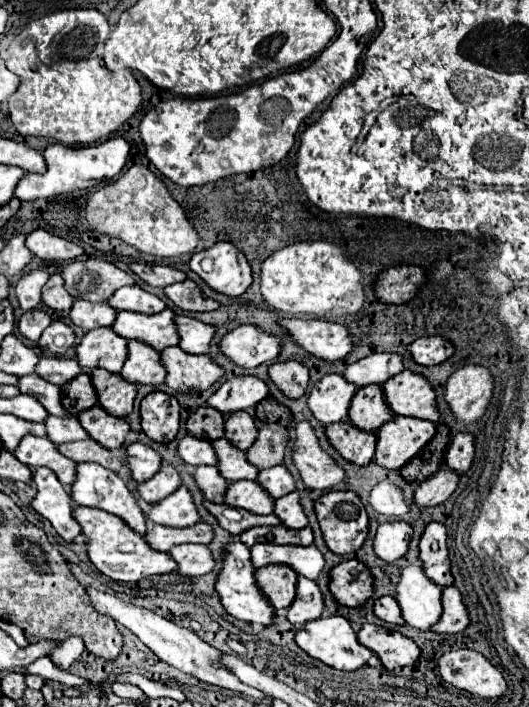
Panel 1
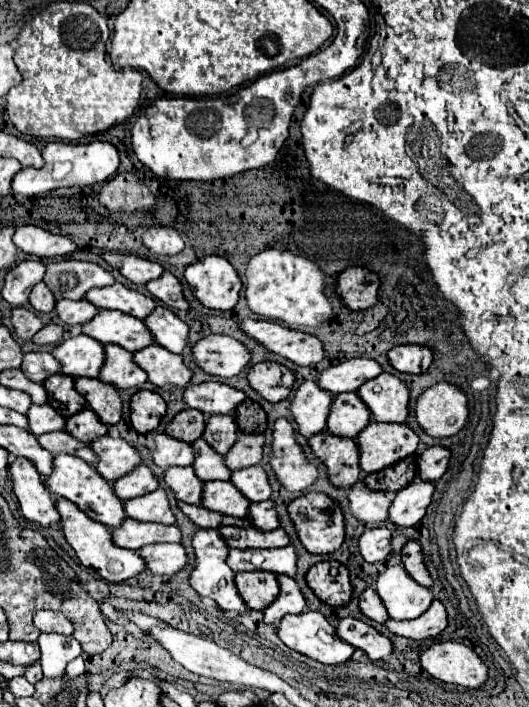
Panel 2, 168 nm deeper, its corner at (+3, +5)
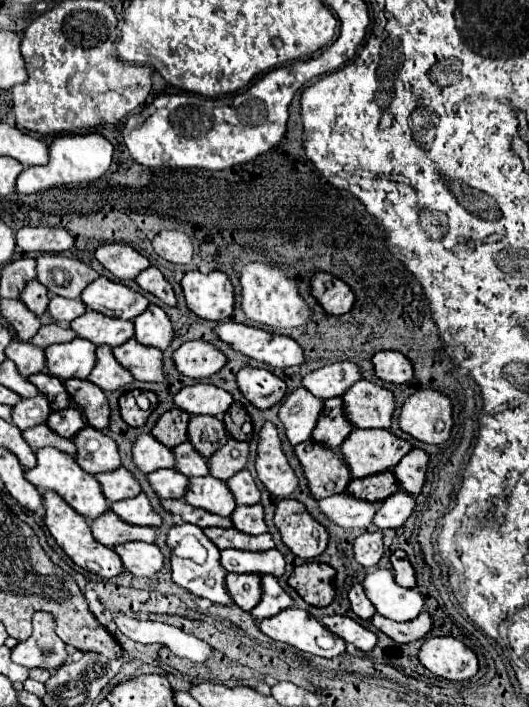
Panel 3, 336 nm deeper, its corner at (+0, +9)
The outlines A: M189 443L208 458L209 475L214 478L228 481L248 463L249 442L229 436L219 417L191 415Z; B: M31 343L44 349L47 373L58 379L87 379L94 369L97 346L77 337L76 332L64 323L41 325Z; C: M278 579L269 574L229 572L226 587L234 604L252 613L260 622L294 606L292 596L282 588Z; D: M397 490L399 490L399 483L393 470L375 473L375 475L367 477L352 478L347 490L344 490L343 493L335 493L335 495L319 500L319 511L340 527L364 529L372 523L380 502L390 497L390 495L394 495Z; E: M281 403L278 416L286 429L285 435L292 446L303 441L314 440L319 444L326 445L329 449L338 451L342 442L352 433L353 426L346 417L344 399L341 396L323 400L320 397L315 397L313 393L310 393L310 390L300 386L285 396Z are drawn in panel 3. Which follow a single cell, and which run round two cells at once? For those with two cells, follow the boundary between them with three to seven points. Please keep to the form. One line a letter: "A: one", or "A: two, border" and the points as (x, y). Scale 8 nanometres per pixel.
A: two, border (229, 436), (226, 442), (208, 458)
B: two, border (76, 337), (65, 342), (50, 344), (44, 349)
C: two, border (262, 574), (260, 581), (261, 598), (249, 612)
D: two, border (347, 489), (356, 497), (379, 503)
E: two, border (324, 400), (313, 426), (311, 439)

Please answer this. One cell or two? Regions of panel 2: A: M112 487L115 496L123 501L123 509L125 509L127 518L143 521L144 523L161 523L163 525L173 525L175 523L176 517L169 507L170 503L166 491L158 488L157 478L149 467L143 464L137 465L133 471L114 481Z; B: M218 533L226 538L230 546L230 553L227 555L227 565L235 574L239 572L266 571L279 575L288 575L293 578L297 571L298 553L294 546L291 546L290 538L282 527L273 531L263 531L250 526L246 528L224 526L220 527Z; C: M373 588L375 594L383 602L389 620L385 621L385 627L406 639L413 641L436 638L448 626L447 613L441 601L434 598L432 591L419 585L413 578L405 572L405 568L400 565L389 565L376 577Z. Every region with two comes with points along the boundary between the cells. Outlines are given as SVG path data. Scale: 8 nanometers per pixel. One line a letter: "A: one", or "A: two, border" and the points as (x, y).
A: two, border (158, 488), (140, 495), (123, 501)
B: two, border (289, 545), (286, 544), (272, 548), (230, 549)
C: two, border (434, 598), (426, 611), (415, 618), (390, 619)

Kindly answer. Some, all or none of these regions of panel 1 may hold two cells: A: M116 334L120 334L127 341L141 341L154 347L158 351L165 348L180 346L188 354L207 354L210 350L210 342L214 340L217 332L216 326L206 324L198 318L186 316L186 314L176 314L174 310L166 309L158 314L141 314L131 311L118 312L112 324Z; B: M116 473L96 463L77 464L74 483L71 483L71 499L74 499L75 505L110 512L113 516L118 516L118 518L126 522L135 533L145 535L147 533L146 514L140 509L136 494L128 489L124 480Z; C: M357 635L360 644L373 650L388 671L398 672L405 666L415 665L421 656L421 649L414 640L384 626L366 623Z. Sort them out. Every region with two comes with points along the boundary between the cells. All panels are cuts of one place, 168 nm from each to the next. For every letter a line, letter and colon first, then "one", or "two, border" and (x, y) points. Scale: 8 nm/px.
A: two, border (177, 314), (173, 318), (173, 322), (177, 326), (178, 345)
B: one
C: one

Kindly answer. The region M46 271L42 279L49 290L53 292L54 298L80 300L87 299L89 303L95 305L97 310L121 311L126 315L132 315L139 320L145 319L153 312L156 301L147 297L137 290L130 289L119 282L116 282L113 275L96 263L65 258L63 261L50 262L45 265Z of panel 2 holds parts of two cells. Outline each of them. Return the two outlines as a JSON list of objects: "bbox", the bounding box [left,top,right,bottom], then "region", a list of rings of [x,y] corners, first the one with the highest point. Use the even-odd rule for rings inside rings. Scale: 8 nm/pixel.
[{"bbox":[42,258,116,300],"region":[[[65,258],[63,261],[50,262],[45,265],[42,279],[54,298],[80,300],[91,289],[108,287],[116,283],[113,275],[96,263]]]},{"bbox":[84,282,157,320],"region":[[[119,282],[112,283],[108,287],[91,289],[84,298],[95,305],[97,310],[121,311],[121,313],[132,315],[139,320],[149,316],[157,305],[153,298]]]}]

